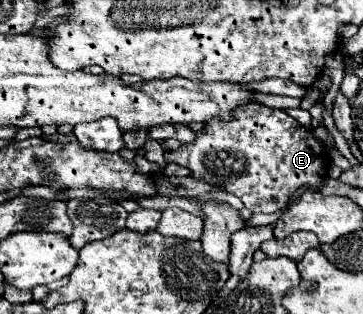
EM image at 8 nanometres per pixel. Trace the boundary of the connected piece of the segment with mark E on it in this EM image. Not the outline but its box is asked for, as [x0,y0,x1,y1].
[165,104,329,214]

